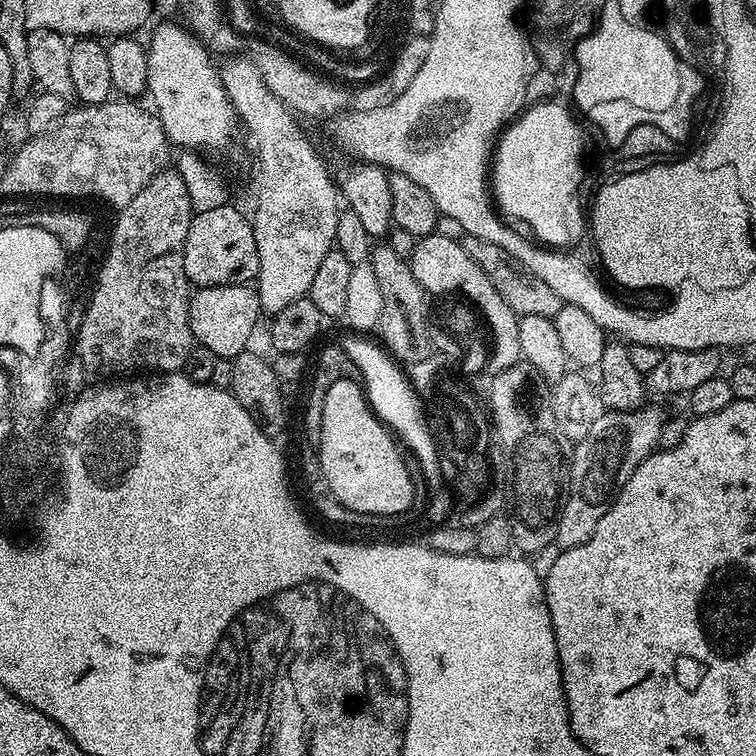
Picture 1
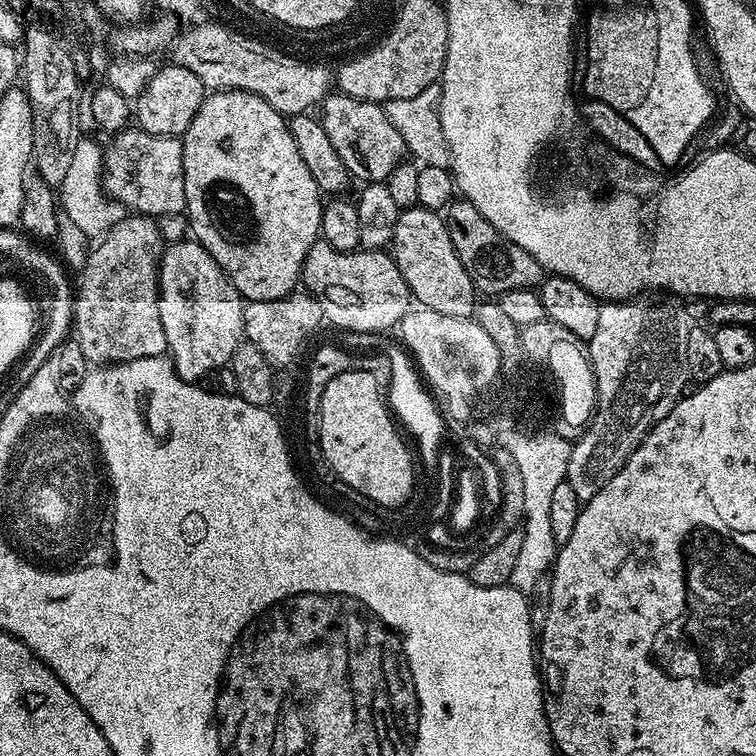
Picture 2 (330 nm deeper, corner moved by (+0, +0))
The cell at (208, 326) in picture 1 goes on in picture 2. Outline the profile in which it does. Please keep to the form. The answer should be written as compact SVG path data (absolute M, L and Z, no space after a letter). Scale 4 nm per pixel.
M185 238L165 247L160 257L158 314L162 318L162 330L166 330L167 355L182 379L189 382L203 381L203 376L218 371L223 364L225 367L231 361L234 350L244 340L245 303L240 291L228 280L228 275L195 238Z

